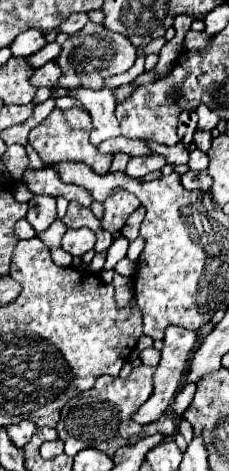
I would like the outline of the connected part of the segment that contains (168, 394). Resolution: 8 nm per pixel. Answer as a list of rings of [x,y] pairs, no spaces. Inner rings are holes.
[[[167,326],[165,340],[163,340],[165,346],[161,350],[161,362],[155,370],[155,390],[153,390],[151,398],[133,414],[135,422],[139,422],[139,424],[155,422],[155,418],[159,418],[163,412],[167,412],[167,408],[175,402],[175,396],[181,388],[181,382],[183,382],[183,376],[185,376],[185,370],[187,370],[187,362],[193,354],[195,342],[197,342],[197,332],[195,330],[187,330],[183,326]]]

